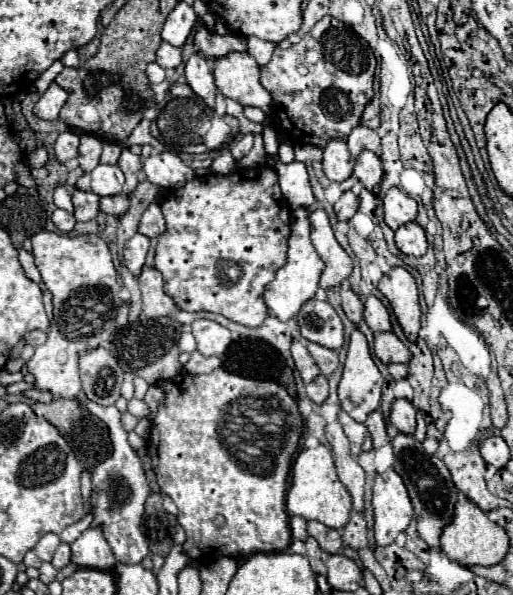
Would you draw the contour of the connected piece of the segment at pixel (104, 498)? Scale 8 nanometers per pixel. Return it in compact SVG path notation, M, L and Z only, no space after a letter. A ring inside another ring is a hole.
M85 399L85 407L109 427L111 445L113 445L111 457L105 459L103 463L99 463L91 473L91 483L93 483L93 493L91 493L91 499L89 499L89 507L93 511L91 525L103 529L107 543L111 545L115 557L121 563L131 563L131 565L141 563L149 555L147 541L141 533L141 517L143 517L143 511L145 511L143 507L145 507L147 495L149 495L149 481L145 477L139 455L127 443L127 431L121 425L121 413L117 411L117 407L95 405L87 399Z

